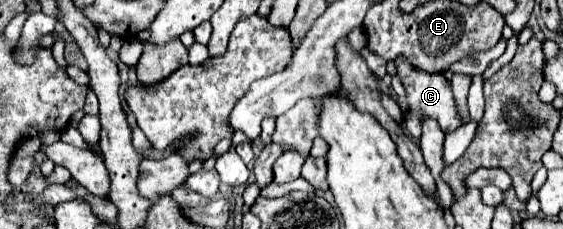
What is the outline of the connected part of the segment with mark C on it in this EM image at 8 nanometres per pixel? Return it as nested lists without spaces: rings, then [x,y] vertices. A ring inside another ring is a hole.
[[[399,55],[395,59],[395,65],[397,65],[397,75],[399,75],[399,79],[405,87],[407,103],[409,103],[409,111],[405,115],[405,129],[415,141],[421,139],[421,125],[423,125],[425,117],[435,119],[443,133],[451,133],[451,131],[455,131],[457,127],[463,125],[463,119],[459,115],[459,109],[457,109],[455,97],[453,97],[451,83],[445,79],[443,73],[427,73],[427,71],[415,69],[413,65],[409,65],[409,61],[403,55]]]

